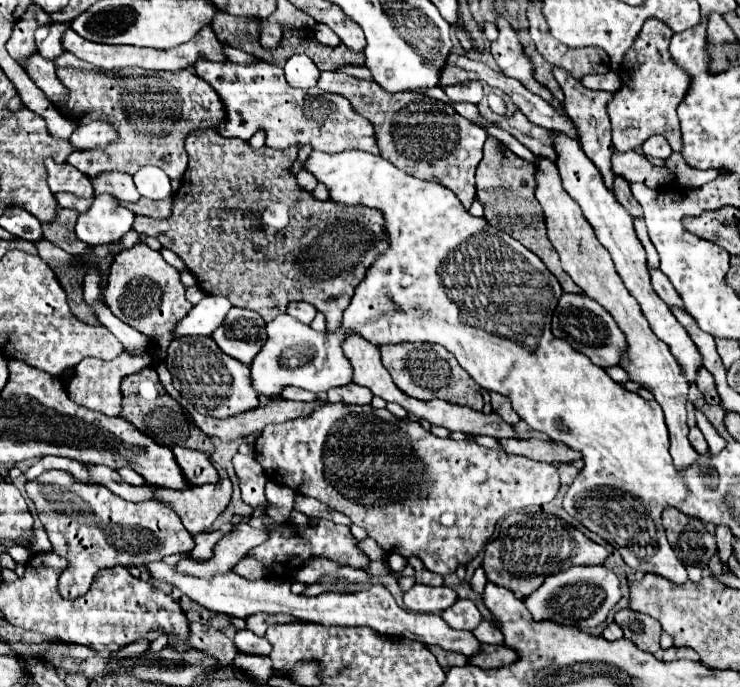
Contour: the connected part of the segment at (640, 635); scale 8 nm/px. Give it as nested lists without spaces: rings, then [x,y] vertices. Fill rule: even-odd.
[[[619,610],[615,614],[615,622],[623,628],[625,638],[631,640],[639,650],[645,650],[651,654],[659,650],[661,626],[655,618],[633,610]]]

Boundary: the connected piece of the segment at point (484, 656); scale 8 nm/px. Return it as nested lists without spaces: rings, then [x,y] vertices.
[[[483,644],[481,652],[477,656],[473,656],[473,658],[469,658],[469,662],[479,666],[479,668],[509,666],[509,664],[513,664],[517,660],[519,660],[519,656],[509,646],[491,646],[491,644]]]

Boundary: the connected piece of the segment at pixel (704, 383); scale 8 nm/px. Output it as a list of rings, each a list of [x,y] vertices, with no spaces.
[[[699,368],[697,388],[701,390],[703,398],[705,398],[709,404],[719,404],[719,394],[717,394],[717,390],[715,390],[715,382],[713,382],[711,374],[709,374],[705,368]]]

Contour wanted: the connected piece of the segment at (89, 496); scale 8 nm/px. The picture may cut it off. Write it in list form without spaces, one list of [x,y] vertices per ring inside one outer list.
[[[63,470],[41,474],[37,480],[27,482],[25,490],[37,508],[39,520],[53,544],[53,552],[69,562],[57,586],[59,594],[67,600],[83,596],[93,576],[103,568],[131,566],[141,552],[151,552],[155,560],[161,560],[169,554],[187,554],[195,546],[193,536],[183,530],[179,516],[157,498],[133,504],[111,494],[105,486],[75,482],[75,478],[63,474]]]

